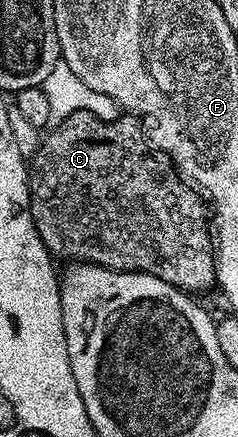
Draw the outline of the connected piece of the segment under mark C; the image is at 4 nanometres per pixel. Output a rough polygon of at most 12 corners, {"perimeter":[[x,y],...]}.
{"perimeter":[[79,111],[30,159],[44,243],[217,286],[201,192],[139,119]]}

